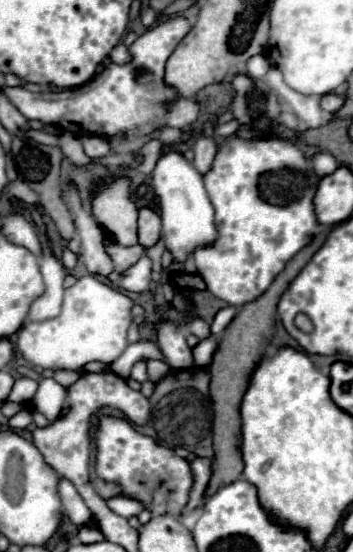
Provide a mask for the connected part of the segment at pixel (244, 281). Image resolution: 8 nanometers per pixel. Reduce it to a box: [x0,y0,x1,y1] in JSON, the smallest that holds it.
[192,135,322,307]

